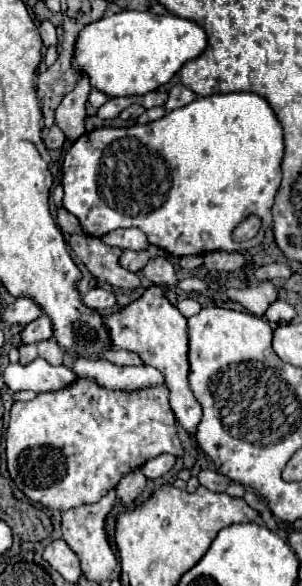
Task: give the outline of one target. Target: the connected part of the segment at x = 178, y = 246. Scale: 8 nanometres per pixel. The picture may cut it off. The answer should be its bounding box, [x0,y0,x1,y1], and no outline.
[62,92,284,258]

